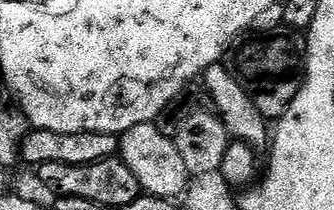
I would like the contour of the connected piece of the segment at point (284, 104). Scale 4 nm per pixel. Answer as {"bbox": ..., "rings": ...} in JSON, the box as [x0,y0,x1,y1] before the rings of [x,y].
{"bbox":[226,27,308,119],"rings":[[[281,27],[245,36],[227,54],[226,64],[234,79],[242,83],[246,95],[254,99],[254,107],[258,107],[260,114],[265,119],[279,119],[298,95],[307,51],[308,43],[303,32]]]}

